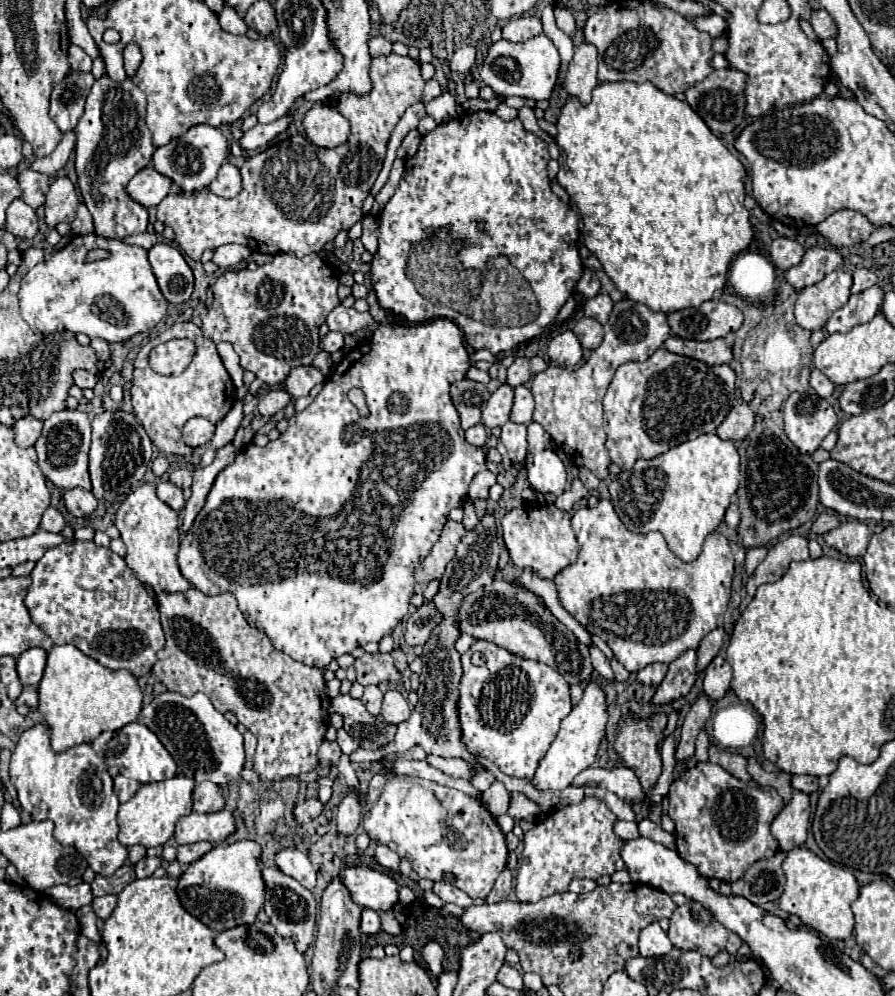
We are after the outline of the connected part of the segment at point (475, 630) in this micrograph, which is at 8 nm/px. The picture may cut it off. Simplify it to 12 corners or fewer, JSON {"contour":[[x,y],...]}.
{"contour":[[494,580],[462,598],[460,634],[548,664],[594,672],[588,646],[538,594]]}

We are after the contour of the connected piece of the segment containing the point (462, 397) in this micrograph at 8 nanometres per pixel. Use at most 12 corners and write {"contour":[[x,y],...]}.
{"contour":[[464,378],[450,396],[464,430],[480,424],[490,392]]}

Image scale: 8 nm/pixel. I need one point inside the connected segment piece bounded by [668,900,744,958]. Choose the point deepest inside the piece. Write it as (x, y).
(692, 927)

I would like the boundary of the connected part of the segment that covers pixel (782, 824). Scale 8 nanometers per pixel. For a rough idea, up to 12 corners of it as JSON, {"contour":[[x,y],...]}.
{"contour":[[802,792],[774,818],[770,832],[782,850],[806,842],[810,800]]}

